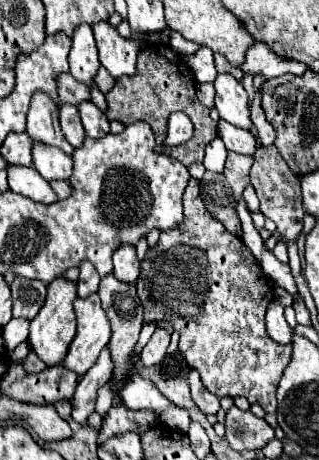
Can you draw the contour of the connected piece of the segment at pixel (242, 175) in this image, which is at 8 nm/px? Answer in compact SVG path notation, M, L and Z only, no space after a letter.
M229 152L227 162L225 162L225 177L229 182L235 200L243 196L245 186L249 184L249 170L253 164L253 156Z

